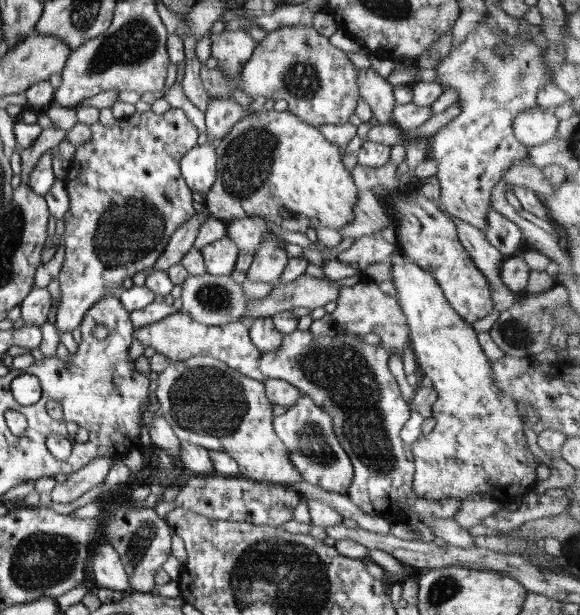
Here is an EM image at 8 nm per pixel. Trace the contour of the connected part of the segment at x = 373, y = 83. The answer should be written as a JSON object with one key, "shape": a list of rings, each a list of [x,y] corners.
{"shape":[[[370,67],[358,69],[357,73],[358,92],[360,92],[360,98],[371,107],[373,122],[397,126],[391,116],[396,106],[392,85]]]}

